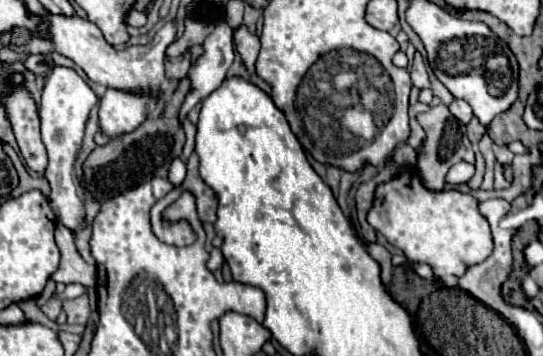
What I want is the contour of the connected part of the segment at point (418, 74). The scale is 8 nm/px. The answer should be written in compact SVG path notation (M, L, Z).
M416 52L416 56L414 56L414 64L410 66L410 76L412 76L412 84L418 90L430 88L430 80L428 80L428 74L426 74L426 68L424 68L424 62L422 62L420 52Z

